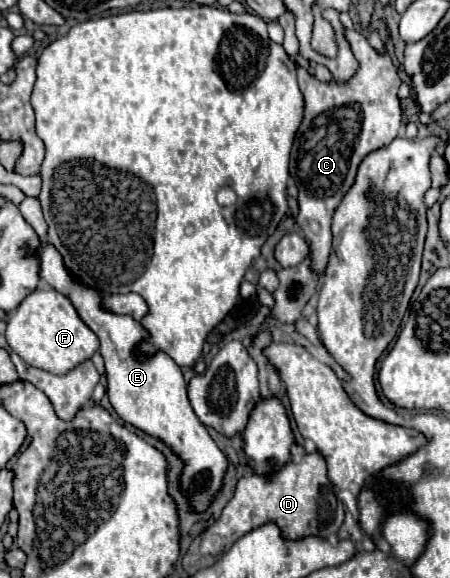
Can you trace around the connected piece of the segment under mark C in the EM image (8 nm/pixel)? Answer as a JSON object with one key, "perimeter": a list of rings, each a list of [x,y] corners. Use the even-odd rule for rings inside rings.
{"perimeter":[[[357,30],[345,32],[347,40],[351,42],[353,54],[361,64],[359,72],[351,80],[347,80],[345,84],[323,84],[317,78],[309,76],[307,70],[299,68],[299,88],[305,96],[305,118],[297,130],[291,152],[291,178],[299,188],[297,222],[305,238],[311,242],[313,270],[319,274],[325,270],[331,252],[331,216],[345,192],[351,188],[357,166],[369,152],[387,146],[401,128],[401,100],[397,96],[401,78],[389,52],[377,52],[367,42],[365,34]],[[347,104],[359,104],[361,114],[355,122],[355,128],[351,128],[349,122],[317,122],[321,114]]]}

